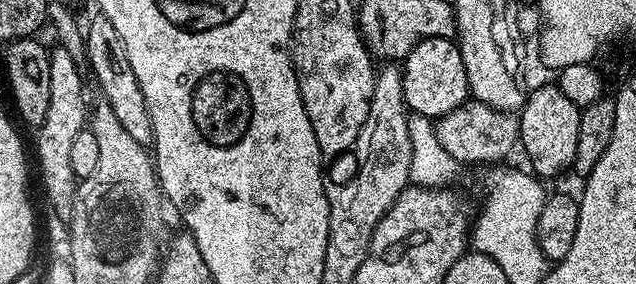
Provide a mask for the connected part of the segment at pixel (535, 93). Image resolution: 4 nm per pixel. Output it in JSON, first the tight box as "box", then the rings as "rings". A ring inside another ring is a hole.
{"box":[519,83,581,178],"rings":[[[555,83],[530,88],[525,106],[519,111],[519,145],[529,156],[528,168],[538,178],[557,177],[577,159],[577,144],[581,130],[581,109]]]}

